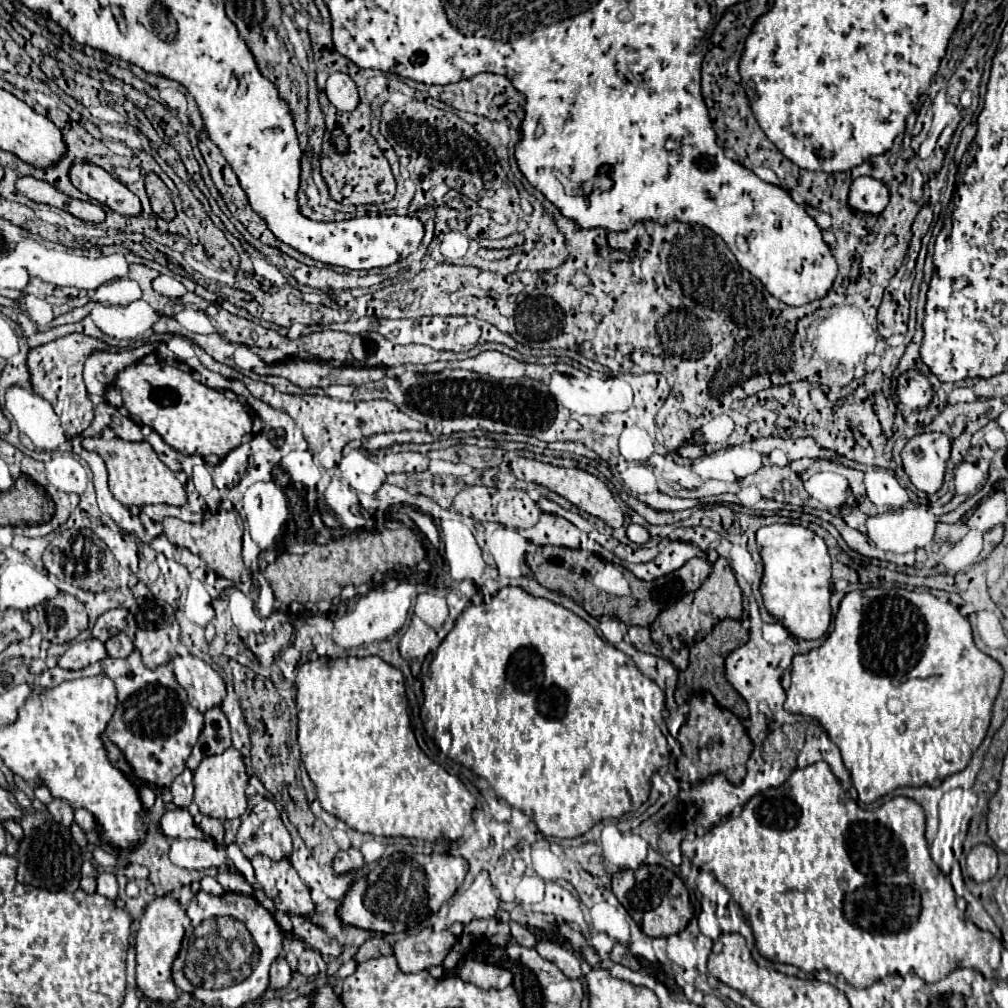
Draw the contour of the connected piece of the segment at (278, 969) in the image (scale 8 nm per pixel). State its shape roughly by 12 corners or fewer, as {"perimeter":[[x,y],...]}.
{"perimeter":[[283,956],[271,966],[271,988],[285,988],[291,968]]}

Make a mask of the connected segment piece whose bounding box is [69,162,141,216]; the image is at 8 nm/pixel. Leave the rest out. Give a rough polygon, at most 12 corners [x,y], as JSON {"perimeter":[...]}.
{"perimeter":[[73,162],[77,190],[119,214],[141,212],[139,198],[99,166]]}

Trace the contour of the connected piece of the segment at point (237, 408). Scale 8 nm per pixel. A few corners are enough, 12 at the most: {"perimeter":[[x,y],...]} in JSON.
{"perimeter":[[161,362],[121,370],[129,414],[183,456],[225,456],[245,408]]}

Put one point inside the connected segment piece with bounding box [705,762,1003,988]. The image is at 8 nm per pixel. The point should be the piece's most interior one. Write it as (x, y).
(825, 885)

